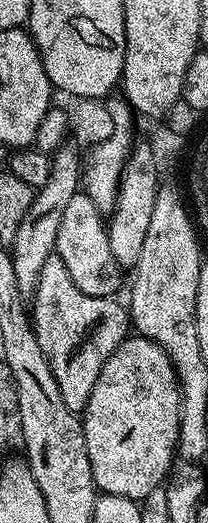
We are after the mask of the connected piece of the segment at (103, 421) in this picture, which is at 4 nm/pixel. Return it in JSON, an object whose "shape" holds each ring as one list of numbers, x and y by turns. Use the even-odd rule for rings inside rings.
{"shape":[[140,335,126,337,107,363,103,363,99,379,95,379,91,399,83,411,83,424,91,475,101,493,123,495,136,502,156,494,157,484,174,468,181,426,181,382,177,379,177,367,165,349]]}

